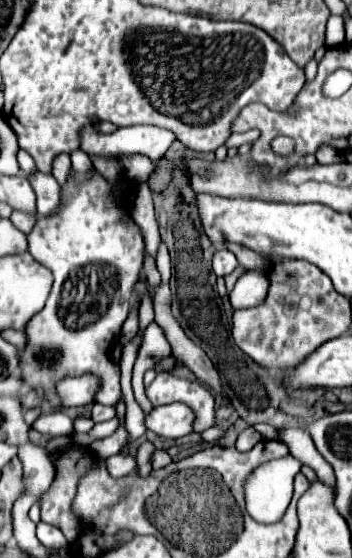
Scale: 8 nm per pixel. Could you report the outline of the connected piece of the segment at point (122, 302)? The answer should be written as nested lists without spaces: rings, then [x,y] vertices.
[[[71,173],[61,189],[67,205],[55,217],[39,219],[27,235],[29,253],[53,273],[55,283],[43,311],[25,325],[27,343],[19,349],[21,381],[25,389],[39,391],[49,409],[61,407],[57,383],[75,375],[93,373],[99,379],[95,403],[117,405],[121,397],[111,347],[129,315],[129,295],[143,267],[145,245],[133,219],[123,219],[129,205],[115,205],[109,189],[109,183],[99,173],[81,185],[73,181]]]

